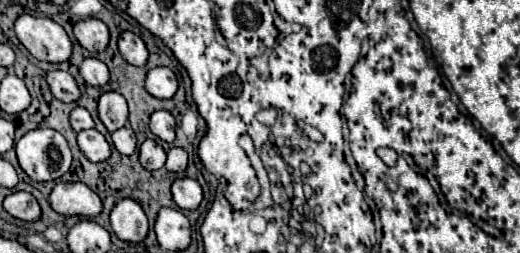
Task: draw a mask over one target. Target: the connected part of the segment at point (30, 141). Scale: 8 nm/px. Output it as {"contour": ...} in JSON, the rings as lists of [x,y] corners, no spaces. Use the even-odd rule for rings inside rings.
{"contour":[[[52,128],[26,132],[16,144],[20,168],[32,180],[58,180],[70,170],[72,154],[64,136]]]}

